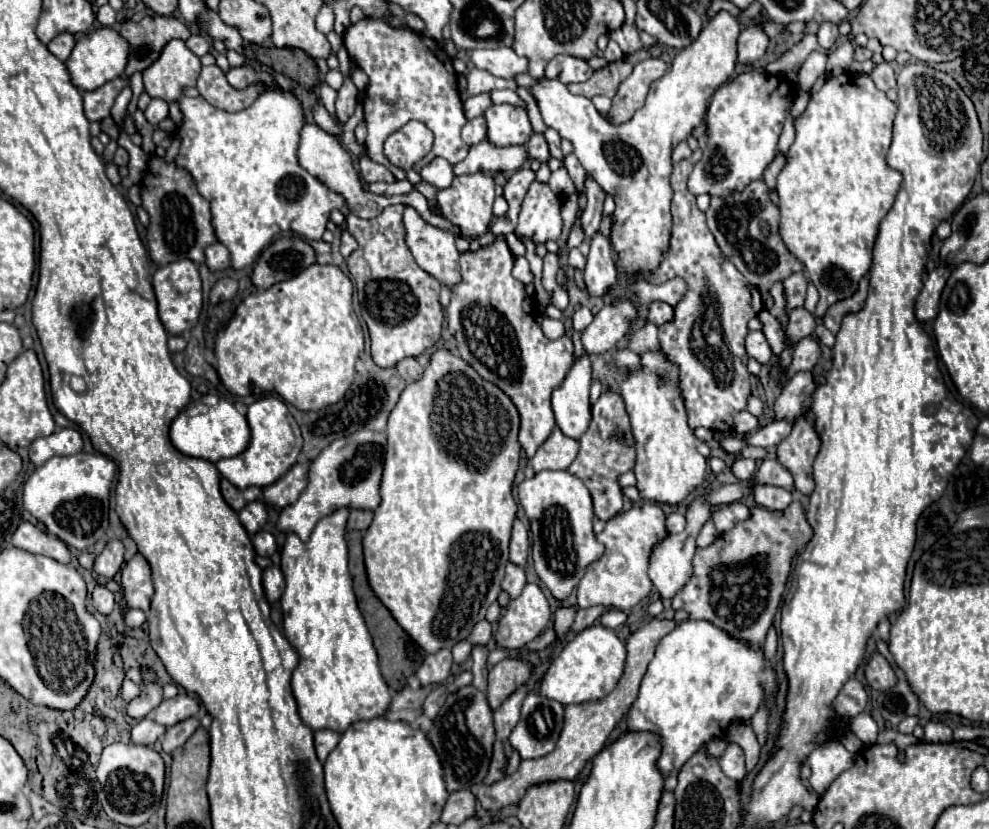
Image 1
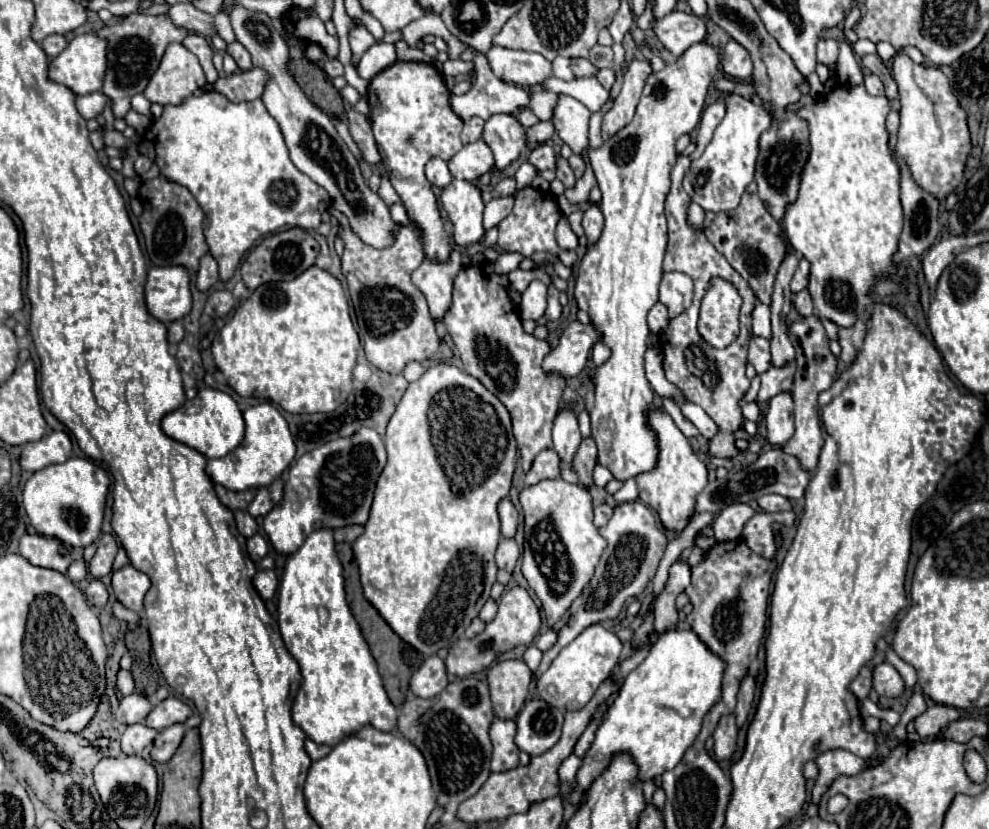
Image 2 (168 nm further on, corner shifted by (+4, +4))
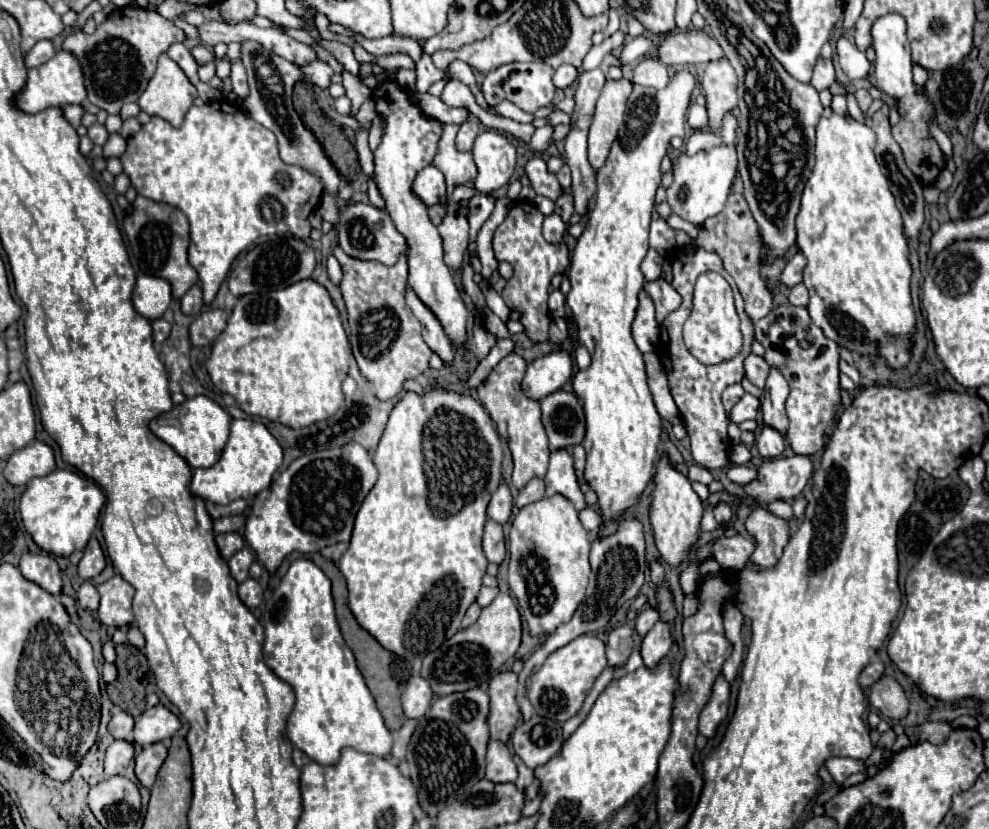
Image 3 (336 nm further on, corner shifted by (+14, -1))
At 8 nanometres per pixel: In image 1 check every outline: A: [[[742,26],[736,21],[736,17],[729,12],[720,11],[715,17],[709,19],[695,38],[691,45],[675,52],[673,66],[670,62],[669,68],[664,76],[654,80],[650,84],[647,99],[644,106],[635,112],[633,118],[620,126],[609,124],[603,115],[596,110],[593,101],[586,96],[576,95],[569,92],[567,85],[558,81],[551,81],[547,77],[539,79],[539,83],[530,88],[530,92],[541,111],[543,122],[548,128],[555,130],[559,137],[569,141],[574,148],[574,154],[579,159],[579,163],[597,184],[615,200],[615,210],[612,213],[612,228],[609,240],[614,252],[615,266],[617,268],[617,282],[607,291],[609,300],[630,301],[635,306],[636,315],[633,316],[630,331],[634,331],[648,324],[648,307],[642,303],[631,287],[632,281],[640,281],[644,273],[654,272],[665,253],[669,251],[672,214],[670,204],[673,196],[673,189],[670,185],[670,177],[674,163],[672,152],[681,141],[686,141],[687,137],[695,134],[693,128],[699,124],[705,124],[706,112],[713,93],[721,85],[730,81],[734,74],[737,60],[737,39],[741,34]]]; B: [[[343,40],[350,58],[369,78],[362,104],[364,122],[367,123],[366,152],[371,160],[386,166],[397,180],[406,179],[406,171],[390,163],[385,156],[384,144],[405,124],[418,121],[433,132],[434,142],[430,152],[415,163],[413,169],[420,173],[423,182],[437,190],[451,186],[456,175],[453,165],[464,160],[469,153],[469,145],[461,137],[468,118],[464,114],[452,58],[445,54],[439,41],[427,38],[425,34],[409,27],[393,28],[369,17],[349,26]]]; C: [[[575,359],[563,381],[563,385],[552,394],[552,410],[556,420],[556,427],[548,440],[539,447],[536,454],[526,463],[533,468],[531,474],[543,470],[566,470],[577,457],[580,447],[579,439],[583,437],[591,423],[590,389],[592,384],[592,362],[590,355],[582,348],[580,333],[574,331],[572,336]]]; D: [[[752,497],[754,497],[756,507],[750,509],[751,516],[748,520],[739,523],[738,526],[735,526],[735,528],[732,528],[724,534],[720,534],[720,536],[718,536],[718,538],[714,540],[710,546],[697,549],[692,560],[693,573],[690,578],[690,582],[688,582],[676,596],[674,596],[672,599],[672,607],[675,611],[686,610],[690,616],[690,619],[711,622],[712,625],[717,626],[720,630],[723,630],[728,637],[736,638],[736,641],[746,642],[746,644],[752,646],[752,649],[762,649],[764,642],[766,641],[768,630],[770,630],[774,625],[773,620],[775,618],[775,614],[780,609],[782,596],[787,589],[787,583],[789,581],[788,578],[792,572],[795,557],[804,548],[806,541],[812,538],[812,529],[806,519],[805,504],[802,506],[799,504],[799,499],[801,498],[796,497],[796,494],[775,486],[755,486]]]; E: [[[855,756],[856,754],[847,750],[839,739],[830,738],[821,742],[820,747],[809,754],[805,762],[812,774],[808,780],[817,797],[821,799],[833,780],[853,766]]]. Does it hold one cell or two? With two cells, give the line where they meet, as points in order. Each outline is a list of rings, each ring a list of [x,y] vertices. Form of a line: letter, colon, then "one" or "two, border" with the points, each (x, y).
A: one
B: two, border (452, 165), (444, 157), (433, 157), (420, 172)
C: two, border (556, 427), (565, 436), (578, 441)
D: two, border (795, 496), (781, 510), (772, 510), (758, 504), (756, 505)
E: one

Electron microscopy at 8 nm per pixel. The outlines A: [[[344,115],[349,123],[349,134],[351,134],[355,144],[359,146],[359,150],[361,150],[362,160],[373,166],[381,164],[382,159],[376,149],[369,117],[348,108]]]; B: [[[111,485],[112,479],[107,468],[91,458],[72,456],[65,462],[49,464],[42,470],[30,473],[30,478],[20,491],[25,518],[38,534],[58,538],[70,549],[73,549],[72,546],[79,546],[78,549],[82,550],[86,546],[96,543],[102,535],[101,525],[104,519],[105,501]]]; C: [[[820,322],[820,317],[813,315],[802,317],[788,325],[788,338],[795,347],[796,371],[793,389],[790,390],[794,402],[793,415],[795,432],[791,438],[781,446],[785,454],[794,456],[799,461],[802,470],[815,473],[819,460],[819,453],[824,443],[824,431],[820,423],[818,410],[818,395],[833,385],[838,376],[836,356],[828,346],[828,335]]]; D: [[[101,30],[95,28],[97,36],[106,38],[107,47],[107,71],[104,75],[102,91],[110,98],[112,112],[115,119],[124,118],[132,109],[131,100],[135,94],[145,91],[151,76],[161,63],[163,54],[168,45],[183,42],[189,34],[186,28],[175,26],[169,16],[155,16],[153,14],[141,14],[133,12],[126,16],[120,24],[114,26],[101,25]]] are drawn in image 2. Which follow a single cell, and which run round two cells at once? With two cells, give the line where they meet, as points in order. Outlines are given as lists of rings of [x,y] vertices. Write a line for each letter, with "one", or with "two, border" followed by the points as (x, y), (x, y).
A: one
B: one
C: one
D: one

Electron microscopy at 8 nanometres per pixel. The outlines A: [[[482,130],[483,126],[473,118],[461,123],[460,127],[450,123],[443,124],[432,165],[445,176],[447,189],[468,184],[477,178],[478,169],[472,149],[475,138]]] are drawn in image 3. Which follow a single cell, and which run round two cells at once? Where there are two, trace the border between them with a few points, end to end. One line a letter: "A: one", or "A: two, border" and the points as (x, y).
A: two, border (459, 127), (455, 134), (455, 147), (458, 150), (471, 152)

